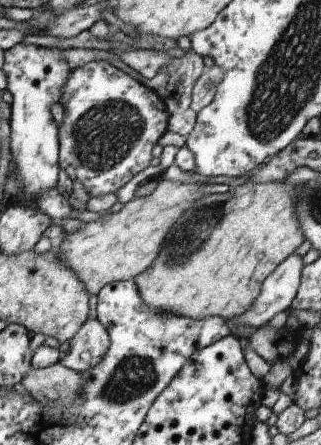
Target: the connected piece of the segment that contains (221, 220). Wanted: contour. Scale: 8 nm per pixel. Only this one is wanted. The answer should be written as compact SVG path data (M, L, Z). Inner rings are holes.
M282 179L280 182L267 182L262 184L247 181L239 187L230 188L226 193L202 196L200 200L190 205L190 208L186 209L179 216L177 223L171 226L167 237L162 243L162 248L158 253L157 259L148 269L135 278L136 285L142 297L142 304L146 304L148 308L152 308L154 311L166 311L166 313L170 312L171 315L181 316L190 320L204 320L217 316L227 321L244 314L258 298L262 283L276 270L276 267L282 261L285 261L290 255L293 255L294 251L305 241L294 208L295 193L299 185L293 187L292 185L281 183L285 181L286 179Z

